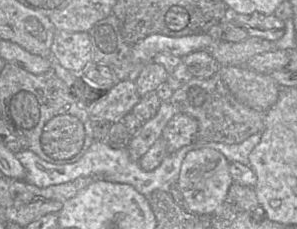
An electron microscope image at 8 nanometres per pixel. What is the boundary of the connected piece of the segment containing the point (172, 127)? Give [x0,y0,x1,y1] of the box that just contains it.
[161,113,198,153]

